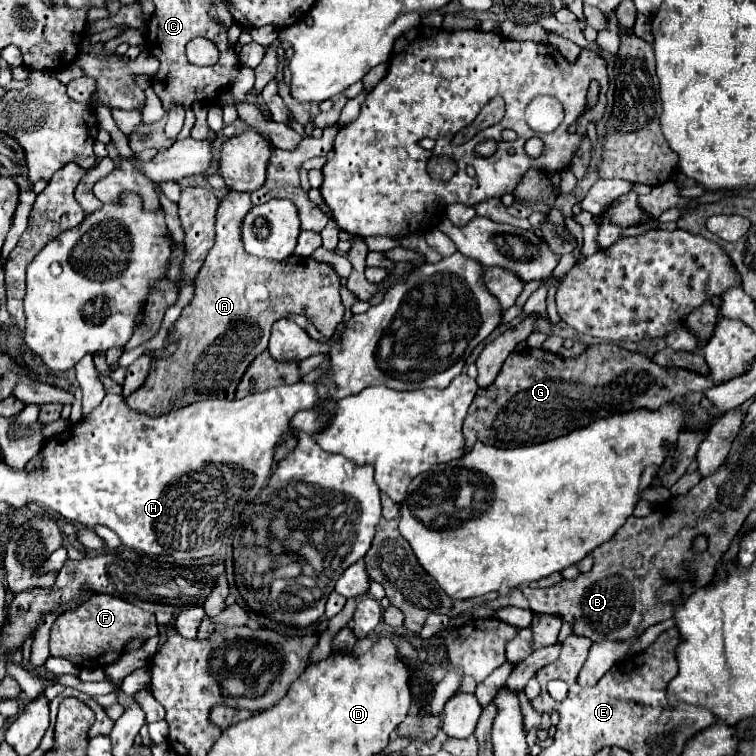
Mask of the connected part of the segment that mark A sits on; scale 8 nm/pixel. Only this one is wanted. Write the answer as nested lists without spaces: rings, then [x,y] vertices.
[[[230,190],[220,202],[218,214],[216,214],[216,242],[196,276],[196,294],[192,302],[182,310],[180,318],[174,324],[174,334],[168,340],[168,342],[172,340],[178,342],[178,350],[170,358],[158,360],[152,366],[152,372],[148,374],[148,380],[144,382],[142,392],[134,392],[132,396],[126,398],[126,404],[132,410],[148,416],[164,416],[172,412],[172,392],[174,392],[174,410],[204,398],[232,400],[236,384],[244,374],[244,368],[248,368],[248,364],[262,350],[266,350],[270,328],[276,320],[286,318],[290,312],[304,314],[308,320],[312,320],[312,324],[325,338],[332,338],[336,324],[342,322],[344,306],[338,300],[340,276],[330,264],[316,262],[312,258],[302,258],[296,254],[292,254],[282,262],[276,262],[276,260],[264,260],[264,258],[252,256],[244,250],[244,240],[240,232],[242,232],[242,220],[250,210],[252,210],[252,200],[248,192]]]

